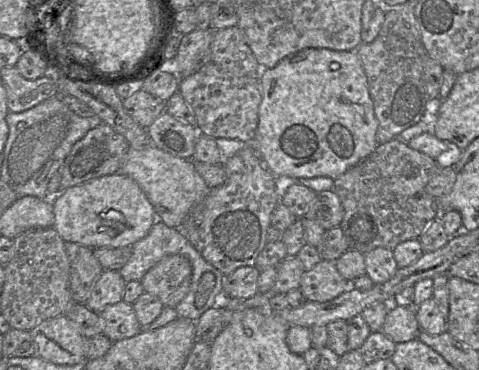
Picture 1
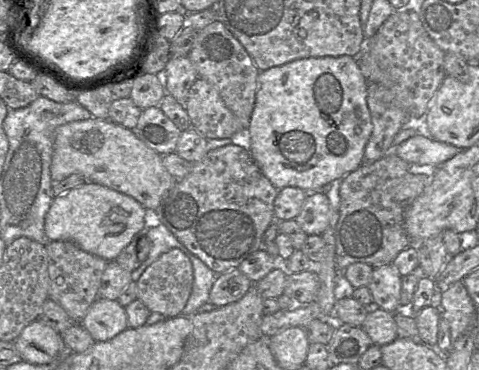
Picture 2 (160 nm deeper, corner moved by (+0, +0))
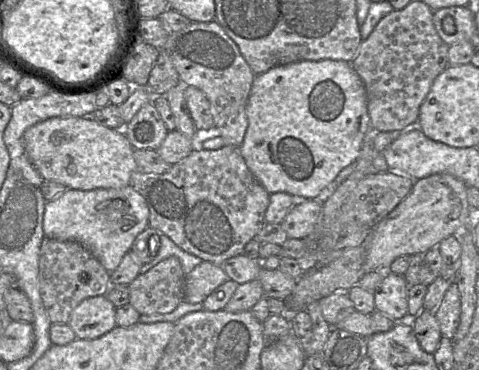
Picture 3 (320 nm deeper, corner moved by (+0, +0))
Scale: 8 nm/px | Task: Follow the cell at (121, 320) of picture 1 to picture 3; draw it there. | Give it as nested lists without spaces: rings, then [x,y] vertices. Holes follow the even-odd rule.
[[[106,296],[89,297],[73,309],[68,325],[77,339],[96,339],[117,326],[116,309]]]

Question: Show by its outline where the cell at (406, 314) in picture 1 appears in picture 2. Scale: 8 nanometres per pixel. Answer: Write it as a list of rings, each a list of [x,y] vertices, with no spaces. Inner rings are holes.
[[[379,307],[370,308],[360,327],[367,333],[372,344],[378,346],[391,343],[398,338],[394,313]]]

